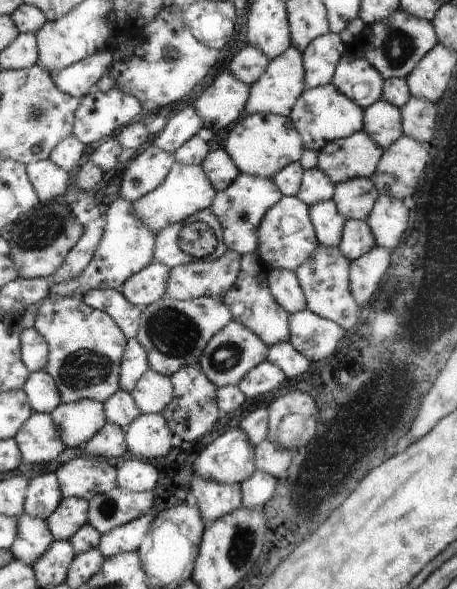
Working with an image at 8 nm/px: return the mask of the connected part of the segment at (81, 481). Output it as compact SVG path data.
M100 457L76 458L57 471L66 498L92 501L119 486L119 468Z

